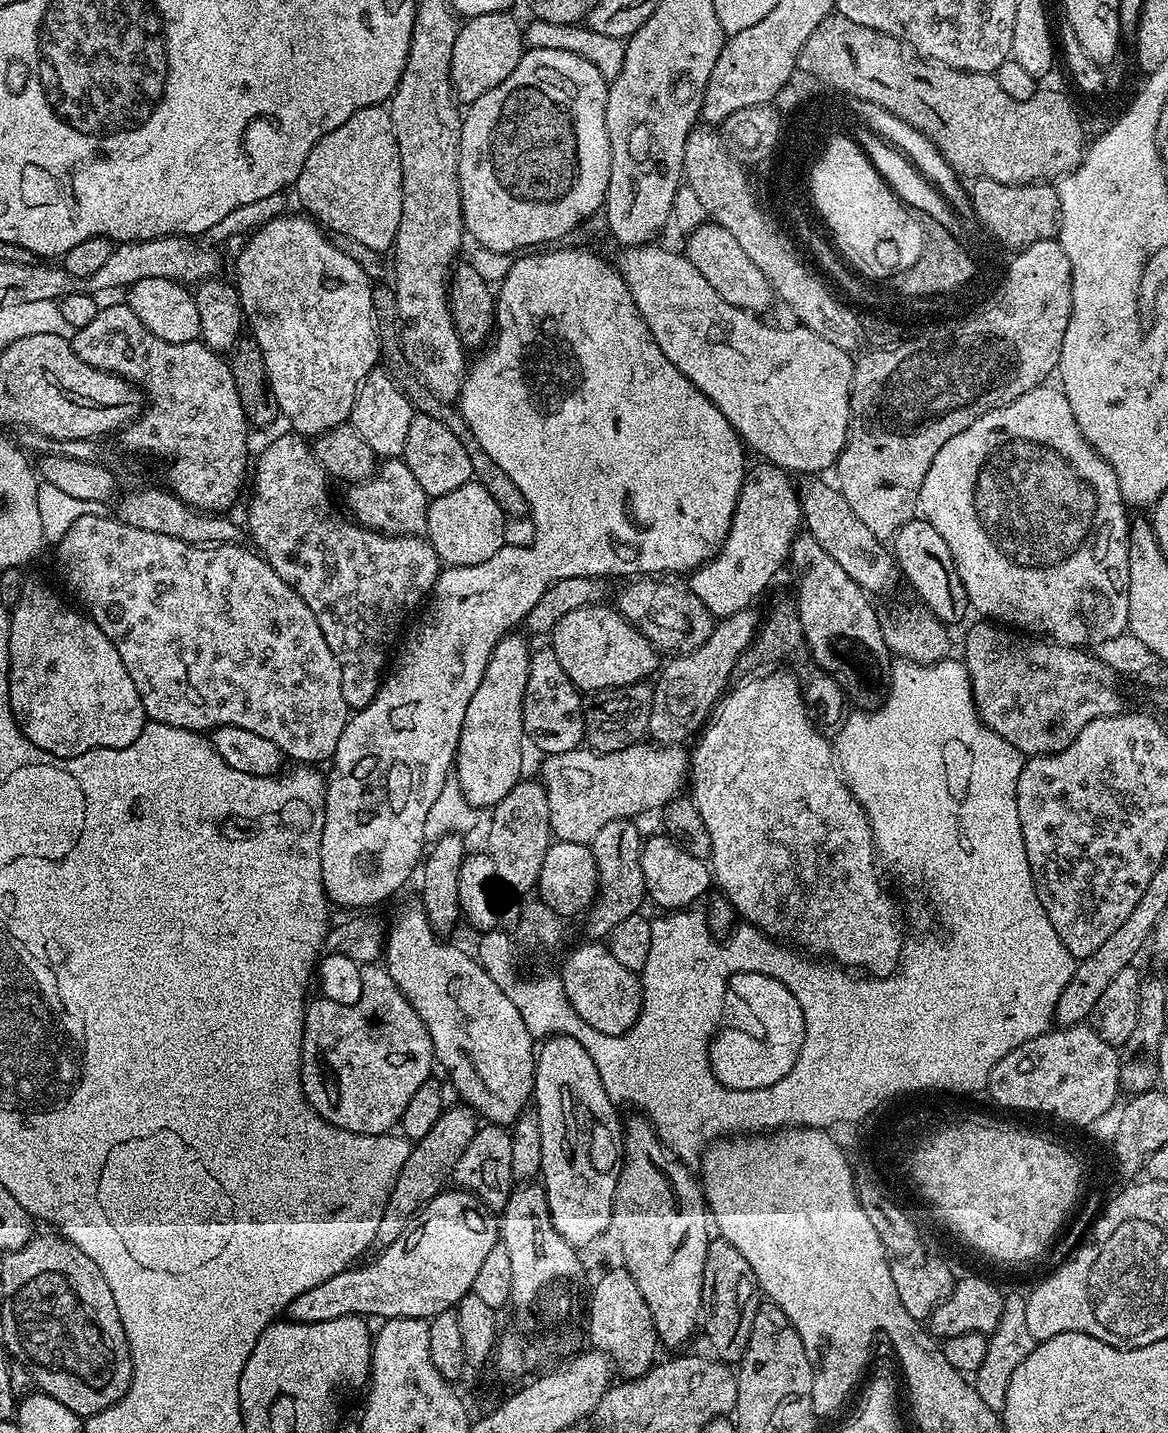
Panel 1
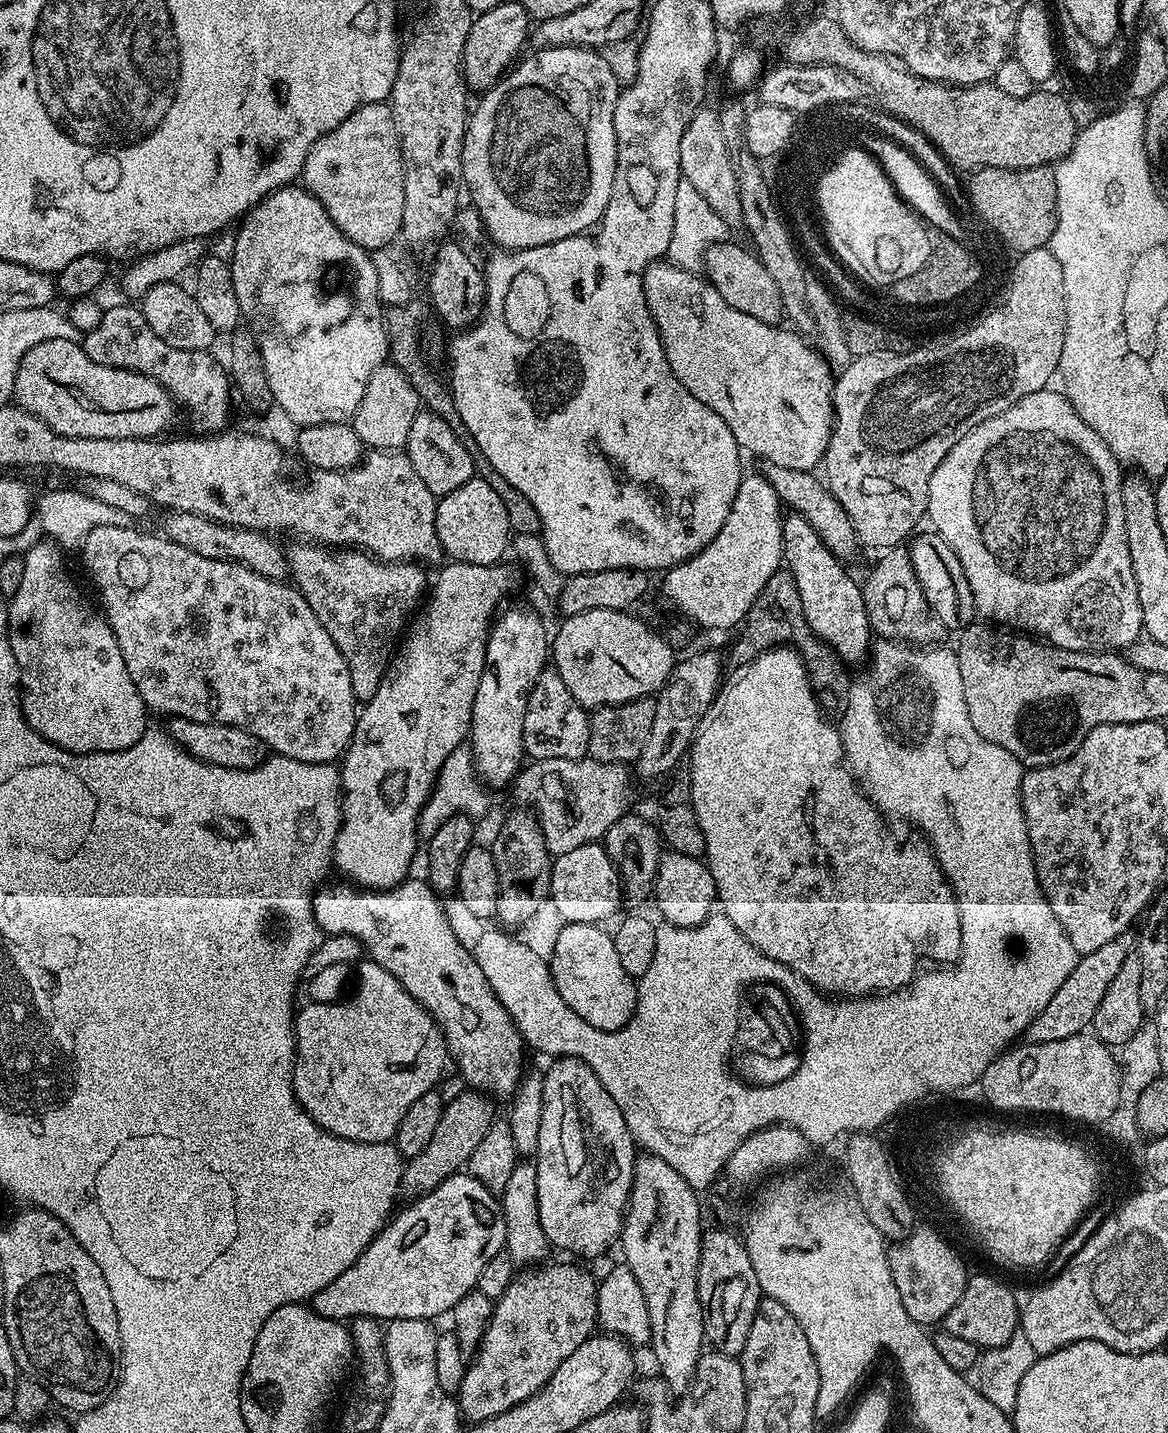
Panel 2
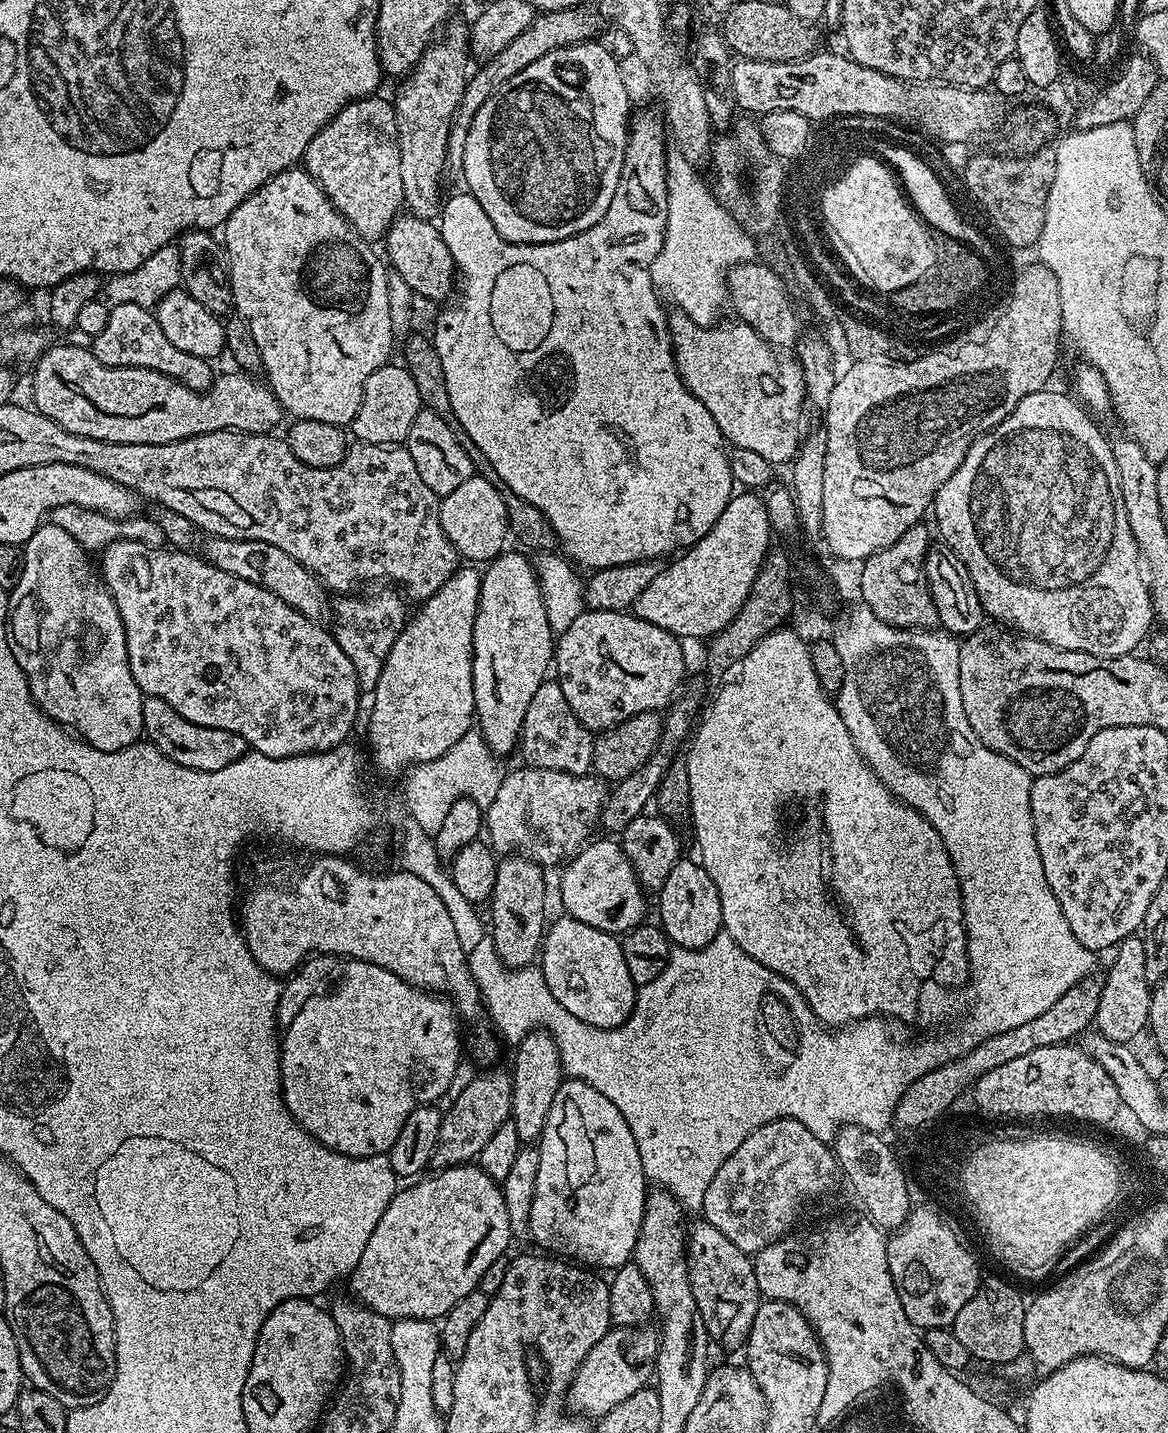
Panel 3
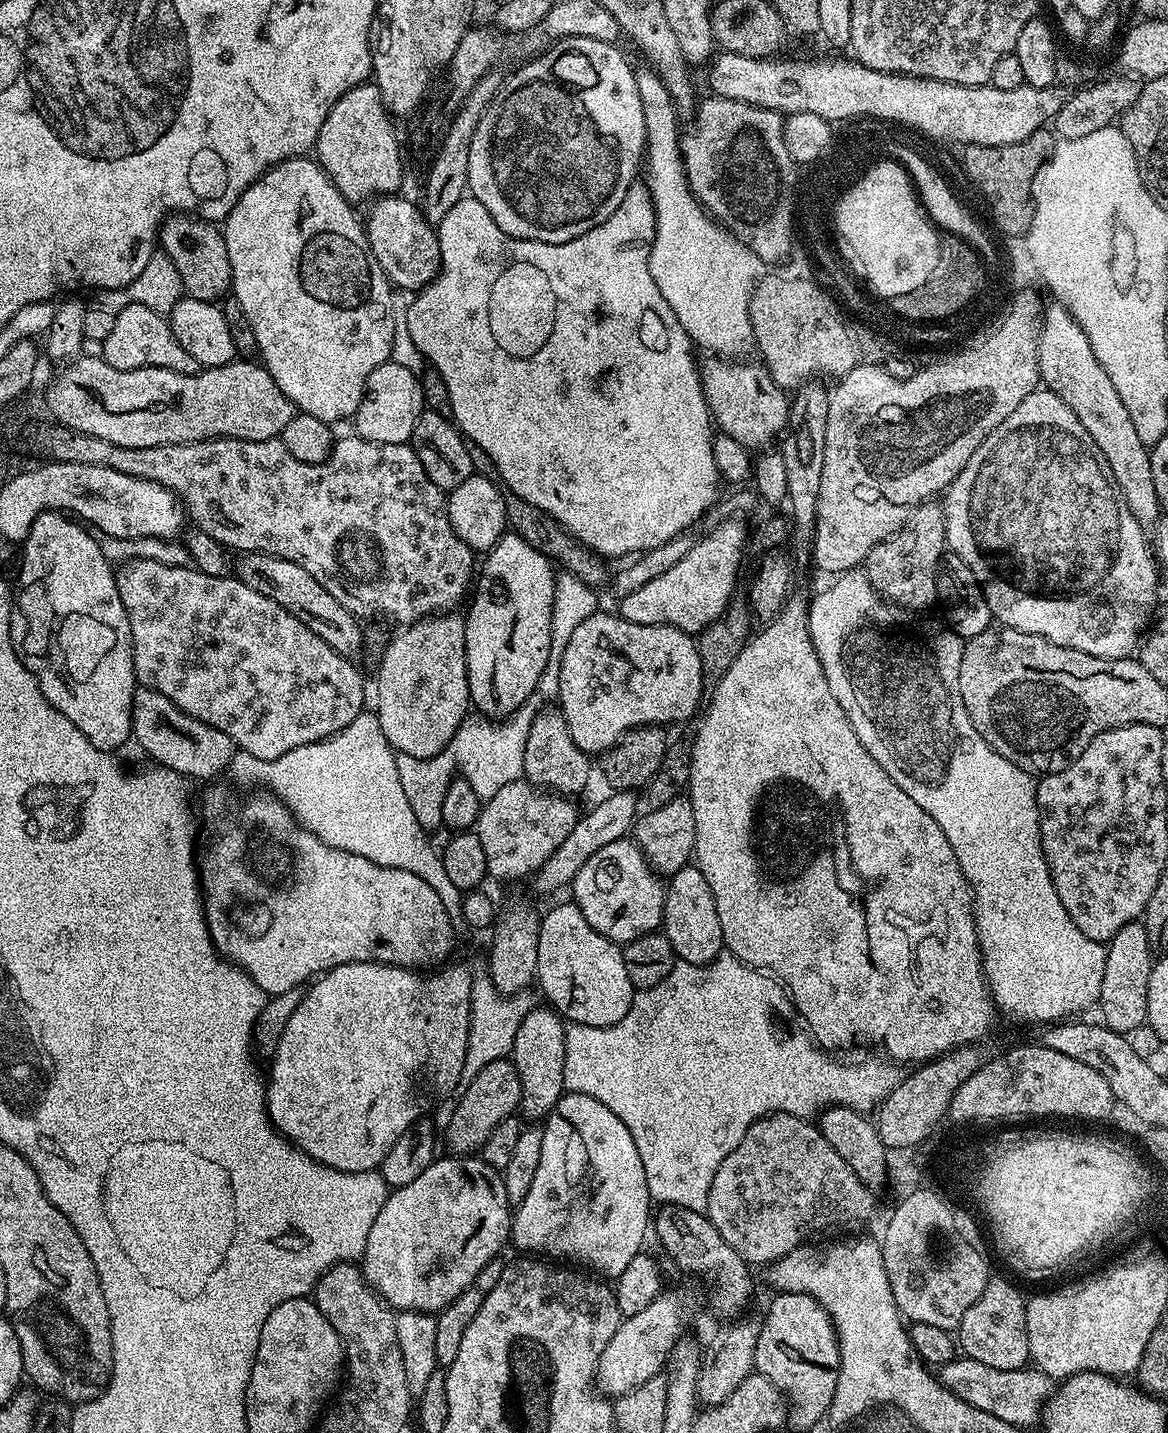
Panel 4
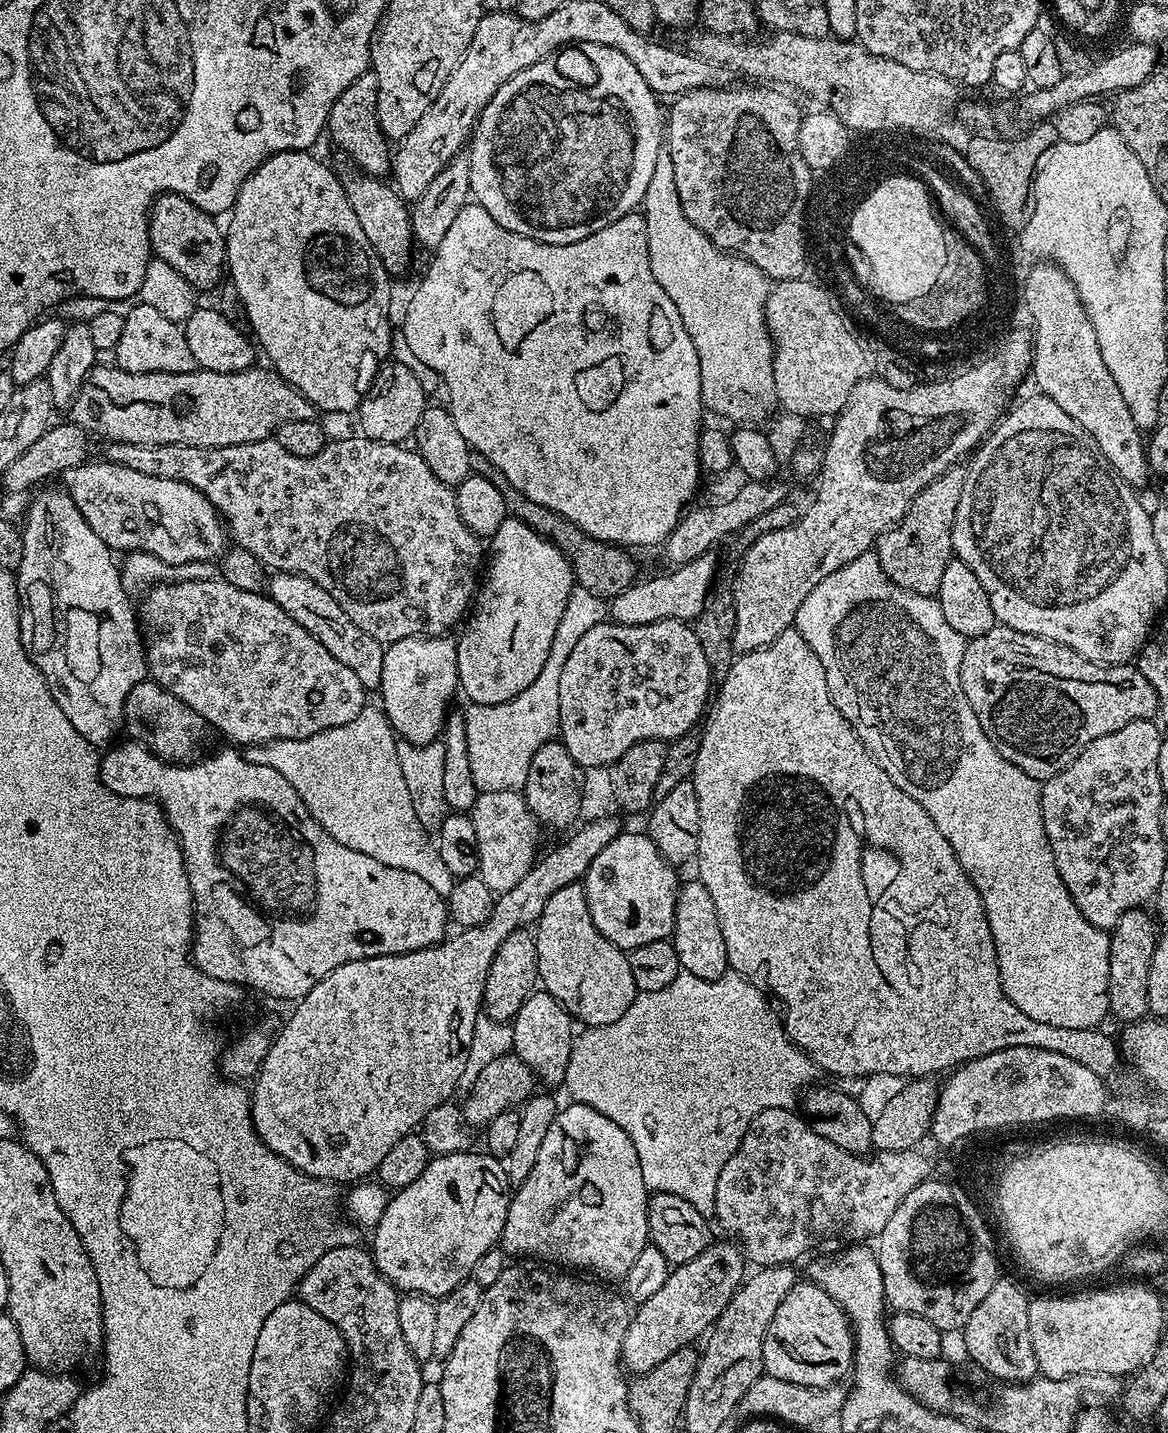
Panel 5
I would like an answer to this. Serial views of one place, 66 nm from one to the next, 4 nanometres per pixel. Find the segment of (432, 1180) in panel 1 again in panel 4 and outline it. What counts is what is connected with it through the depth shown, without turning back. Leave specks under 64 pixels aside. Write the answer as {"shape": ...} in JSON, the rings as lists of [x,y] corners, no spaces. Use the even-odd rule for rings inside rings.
{"shape":[[[511,1059],[495,1060],[478,1074],[466,1089],[466,1094],[457,1102],[457,1109],[450,1119],[447,1129],[442,1132],[442,1140],[448,1143],[448,1152],[453,1156],[470,1156],[479,1153],[483,1149],[486,1138],[494,1134],[498,1122],[502,1122],[508,1116],[513,1115],[519,1109],[522,1086],[518,1078],[518,1070],[513,1066]]]}

